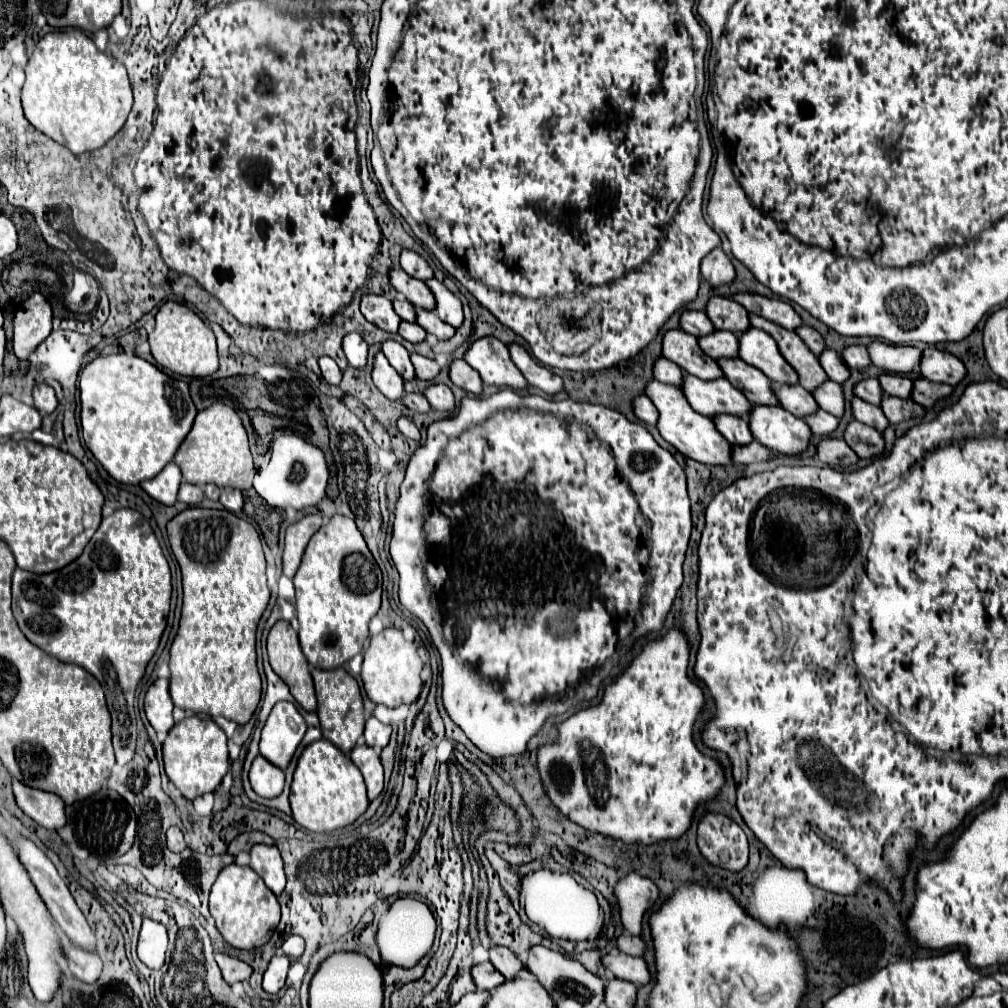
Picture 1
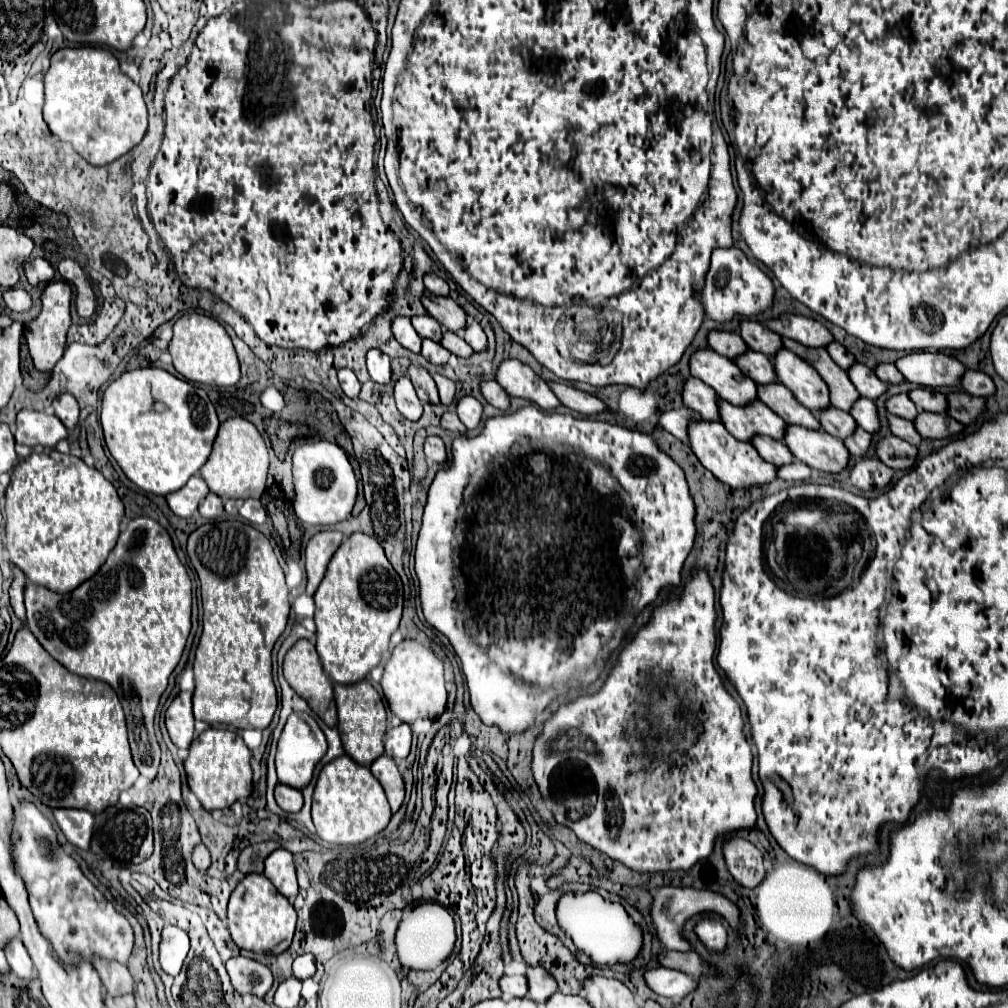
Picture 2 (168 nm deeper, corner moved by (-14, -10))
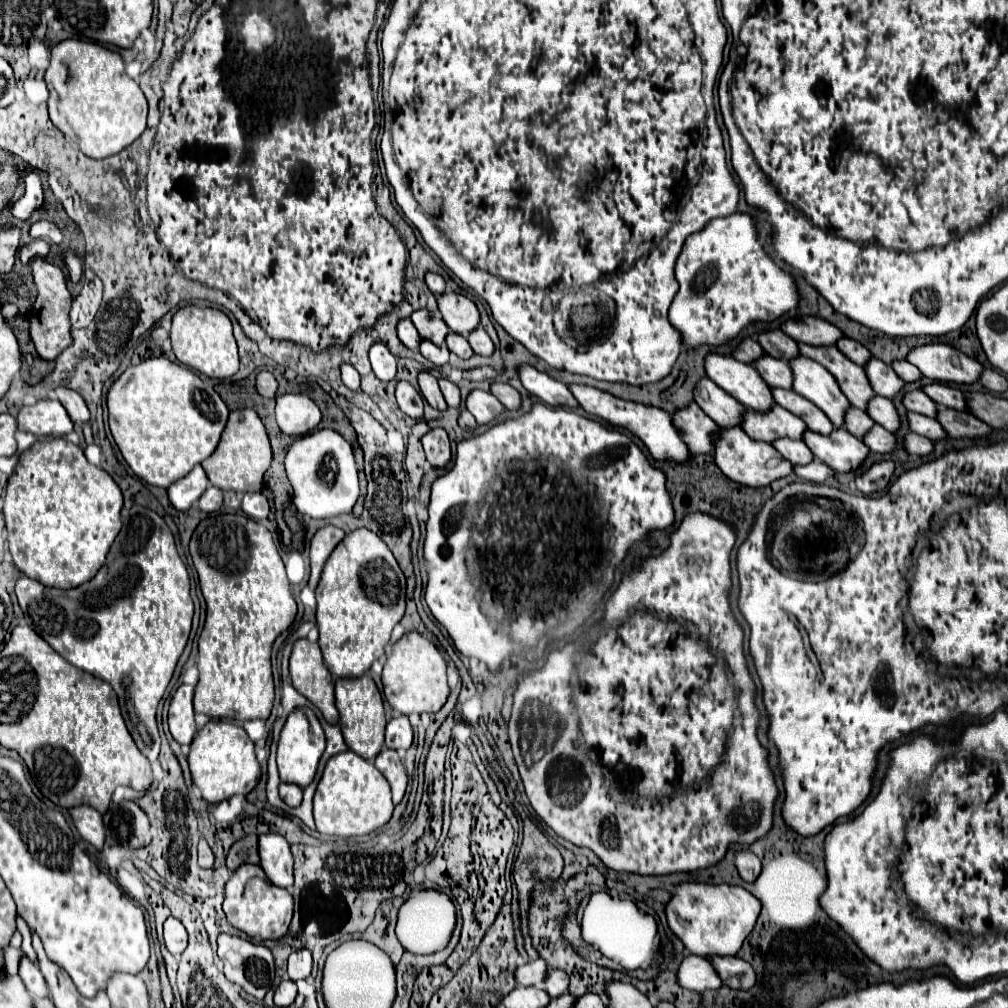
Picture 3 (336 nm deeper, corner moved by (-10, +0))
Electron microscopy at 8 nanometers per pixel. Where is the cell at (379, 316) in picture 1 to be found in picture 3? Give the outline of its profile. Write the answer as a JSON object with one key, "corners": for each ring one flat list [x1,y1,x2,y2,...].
{"corners":[[404,318,404,320,398,322,398,336,406,344,406,348,410,348,410,350,418,350,420,342,422,342,422,338,416,332,416,328,414,328,414,324,412,324,410,318]]}

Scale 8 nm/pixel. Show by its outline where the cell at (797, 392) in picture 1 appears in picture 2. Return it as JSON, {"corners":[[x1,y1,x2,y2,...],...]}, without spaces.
{"corners":[[828,406,824,410,818,410,816,418,818,418,824,432,828,432,828,434,840,438,840,440,848,438,856,428,856,422,848,412,832,408,832,406]]}

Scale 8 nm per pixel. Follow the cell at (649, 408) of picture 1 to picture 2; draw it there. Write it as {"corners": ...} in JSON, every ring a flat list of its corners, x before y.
{"corners":[[678,408,678,410,668,410,668,412,662,412,660,414,660,426,664,430,668,430,670,434,674,434,676,438,680,440,686,440,686,426,688,426,688,420,690,418,700,418,698,412,690,410,690,408]]}

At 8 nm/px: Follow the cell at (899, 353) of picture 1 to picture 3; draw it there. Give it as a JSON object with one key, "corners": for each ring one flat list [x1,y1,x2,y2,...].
{"corners":[[926,344,914,348,908,354,908,362,918,366,920,372,930,380,954,384,974,384,984,370,980,362,968,358,948,344]]}

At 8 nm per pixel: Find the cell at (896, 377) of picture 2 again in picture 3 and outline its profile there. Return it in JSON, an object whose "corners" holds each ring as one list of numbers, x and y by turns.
{"corners":[[896,360,892,364,892,368,896,370,896,374,904,380,904,382,916,382,922,378,922,374,918,372,918,368,914,364,910,364,908,360]]}

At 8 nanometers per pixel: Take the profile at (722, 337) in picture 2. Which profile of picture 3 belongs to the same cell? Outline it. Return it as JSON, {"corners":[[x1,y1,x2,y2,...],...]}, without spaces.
{"corners":[[750,338,742,340,742,344,734,350,734,358,740,360,740,362,744,362,744,364,754,364,754,362,756,362,758,358,762,358,764,354,766,354,764,348,762,348,758,342,750,340]]}

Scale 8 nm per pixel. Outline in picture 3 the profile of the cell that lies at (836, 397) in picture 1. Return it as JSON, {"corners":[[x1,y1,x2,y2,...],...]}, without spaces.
{"corners":[[876,396,870,404,868,404,868,416,872,416,872,420,876,420,876,424,884,426,890,432,898,432,900,428,900,416,892,404,892,400]]}

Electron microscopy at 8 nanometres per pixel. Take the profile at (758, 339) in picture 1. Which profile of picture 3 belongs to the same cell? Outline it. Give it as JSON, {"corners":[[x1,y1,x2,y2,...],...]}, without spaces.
{"corners":[[798,356,790,362,794,372,794,390,814,402,832,420,836,428,844,426,844,412,850,408,836,378,818,362]]}

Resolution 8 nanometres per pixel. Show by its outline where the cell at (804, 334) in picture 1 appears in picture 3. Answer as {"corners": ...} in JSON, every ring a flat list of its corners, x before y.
{"corners":[[840,338,836,346,838,346,838,350,840,350,844,356,848,356,852,362,856,362,856,364,860,364,860,366,866,366,868,360,872,358,872,354,868,352,868,348,864,348,860,342,856,342,856,340,852,340,852,338]]}

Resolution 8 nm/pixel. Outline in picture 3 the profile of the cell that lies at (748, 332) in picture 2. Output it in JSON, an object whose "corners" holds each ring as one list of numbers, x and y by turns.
{"corners":[[782,330,762,332,758,342,766,350,766,354,772,356,772,358,780,358,780,360,790,362,790,360,794,360,800,354,798,352,798,342,792,340,790,336,786,336]]}

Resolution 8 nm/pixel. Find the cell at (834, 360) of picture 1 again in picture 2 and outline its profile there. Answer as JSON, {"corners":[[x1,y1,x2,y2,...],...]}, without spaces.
{"corners":[[860,362,852,364,846,372,848,372,848,378,852,378,852,384,856,386,858,394,864,396,864,398,876,400,886,390,886,384,876,378,874,370,864,366,864,364,860,364]]}

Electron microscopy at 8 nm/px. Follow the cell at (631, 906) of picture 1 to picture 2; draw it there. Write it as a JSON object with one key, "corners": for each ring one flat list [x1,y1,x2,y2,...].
{"corners":[[674,886,658,888,656,894,654,894,654,900,652,900,652,906,650,906,650,916,652,916,654,930,656,930,656,936,658,936,660,944,666,950,680,950,680,952,690,950,690,944,686,940,682,940,680,930,682,930,682,926,684,926,684,922,688,918,692,918,694,914,700,914,700,912,718,912,718,914,722,914,730,922,732,928,740,926,740,910,728,898,724,898,720,894,714,894,710,890,674,888]]}

